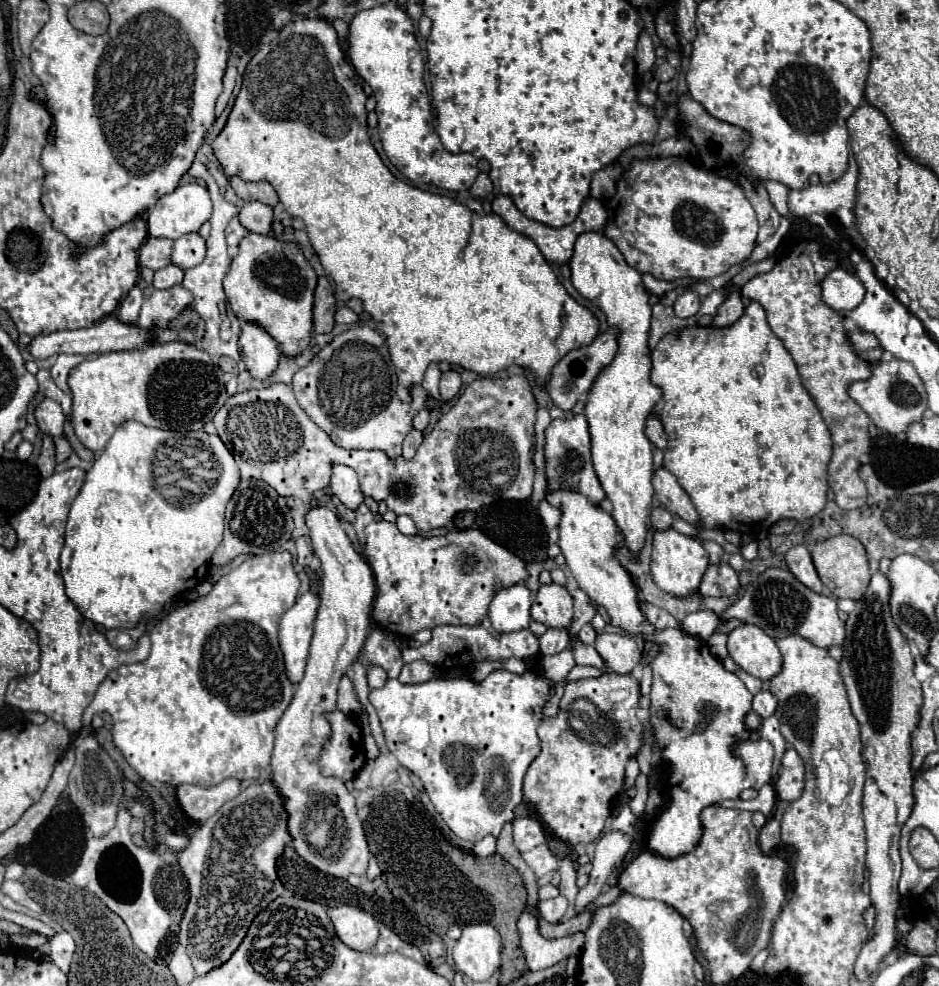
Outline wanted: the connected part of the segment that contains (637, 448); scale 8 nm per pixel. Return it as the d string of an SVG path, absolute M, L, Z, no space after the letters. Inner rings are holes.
M585 231L577 237L569 267L575 289L585 299L597 301L601 311L607 315L609 325L621 331L619 351L615 359L599 373L589 391L591 395L585 405L585 417L589 421L591 433L593 467L607 499L613 503L611 517L621 529L627 549L633 553L635 559L639 559L647 537L647 517L653 499L651 443L647 441L643 429L653 405L661 399L661 389L651 385L649 381L649 293L643 287L641 273L625 263L615 243L607 239L601 231Z

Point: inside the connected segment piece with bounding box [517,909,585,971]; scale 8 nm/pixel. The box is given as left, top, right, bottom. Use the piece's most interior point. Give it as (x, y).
(540, 953)

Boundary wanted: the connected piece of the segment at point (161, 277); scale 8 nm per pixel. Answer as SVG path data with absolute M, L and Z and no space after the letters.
M167 265L165 269L155 271L155 289L169 289L183 281L183 271L177 265Z

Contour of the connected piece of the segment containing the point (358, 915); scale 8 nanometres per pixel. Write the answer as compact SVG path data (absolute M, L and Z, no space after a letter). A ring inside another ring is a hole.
M341 905L327 909L331 923L337 931L337 937L355 951L369 951L379 939L379 927L373 915L365 913L359 907Z

